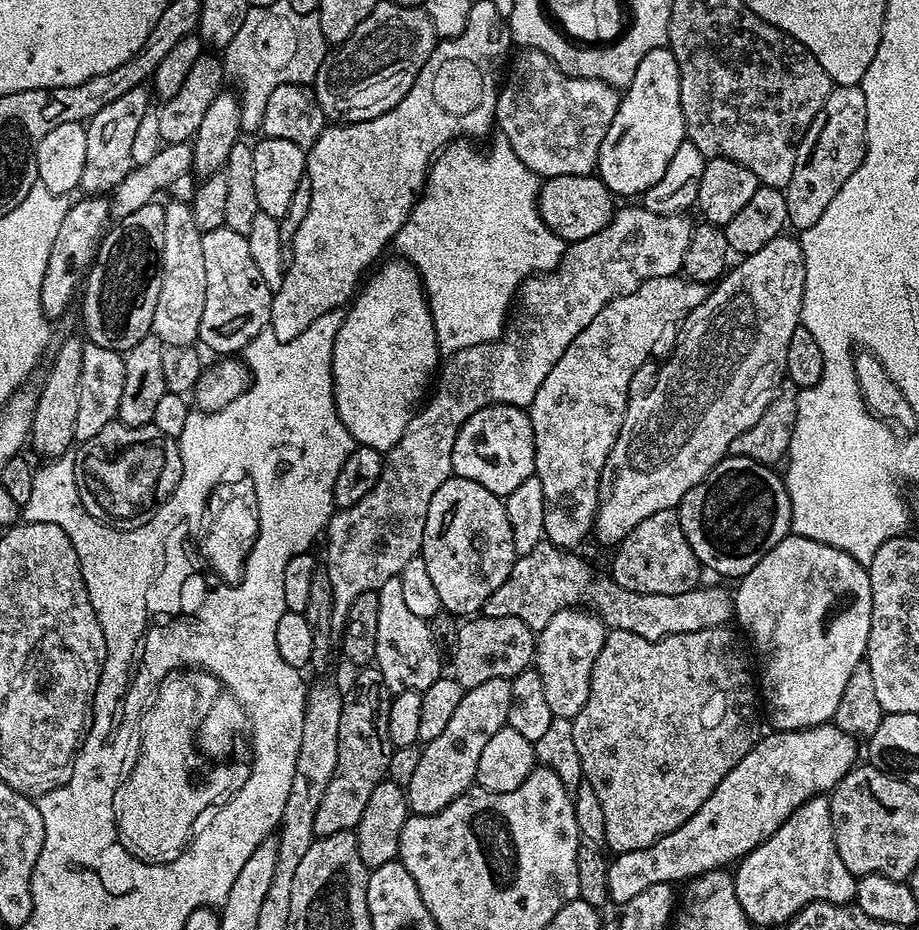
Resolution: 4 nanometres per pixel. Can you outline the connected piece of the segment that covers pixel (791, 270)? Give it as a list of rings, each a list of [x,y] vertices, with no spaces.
[[[788,235],[775,236],[770,242],[766,242],[766,246],[762,246],[762,250],[743,257],[737,268],[736,265],[729,267],[719,283],[709,291],[702,306],[695,308],[679,325],[680,337],[677,338],[676,345],[673,346],[672,353],[668,356],[668,361],[657,370],[653,380],[653,365],[651,363],[644,364],[634,374],[628,391],[628,409],[624,415],[622,430],[606,458],[606,466],[602,466],[602,474],[600,475],[601,497],[600,506],[596,509],[594,536],[597,536],[602,543],[615,546],[626,538],[626,534],[630,534],[630,530],[634,530],[634,526],[638,526],[638,522],[650,518],[650,514],[658,514],[658,510],[679,509],[684,495],[694,486],[698,486],[698,482],[702,482],[702,478],[706,478],[706,474],[710,474],[712,467],[728,455],[730,442],[734,442],[734,438],[738,438],[738,434],[750,430],[750,426],[754,426],[754,422],[758,422],[758,418],[762,418],[762,410],[766,410],[766,406],[770,406],[770,402],[776,397],[780,390],[780,384],[786,378],[786,350],[790,347],[790,337],[794,335],[796,328],[801,327],[802,290],[806,282],[804,255],[800,249],[800,241],[795,235]]]

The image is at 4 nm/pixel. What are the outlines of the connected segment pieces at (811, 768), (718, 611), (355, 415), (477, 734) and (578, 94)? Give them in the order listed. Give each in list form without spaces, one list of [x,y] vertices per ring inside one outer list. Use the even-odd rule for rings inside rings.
[[[835,723],[819,724],[813,728],[790,730],[789,732],[769,731],[769,736],[761,735],[758,743],[738,761],[738,763],[718,782],[716,789],[702,802],[702,806],[678,830],[658,838],[650,846],[642,850],[630,850],[613,855],[608,862],[606,886],[608,899],[613,905],[622,906],[630,902],[642,890],[659,884],[672,884],[681,880],[687,882],[703,872],[714,872],[725,869],[733,862],[744,859],[748,853],[753,852],[762,842],[769,840],[794,814],[798,806],[802,806],[810,798],[831,793],[836,783],[847,774],[849,770],[857,767],[856,743],[857,737],[850,732],[843,732]]]
[[[542,542],[534,546],[530,554],[517,556],[506,582],[502,582],[502,586],[498,586],[498,590],[494,590],[494,594],[490,594],[490,598],[485,602],[482,609],[483,615],[494,618],[507,616],[518,618],[526,622],[528,628],[539,630],[546,626],[546,622],[550,622],[550,618],[554,618],[554,614],[567,608],[583,606],[595,612],[603,620],[605,629],[626,630],[630,634],[638,634],[638,638],[647,640],[661,640],[674,634],[690,634],[694,630],[722,628],[733,619],[734,596],[729,589],[727,592],[726,589],[712,584],[709,588],[704,588],[705,586],[691,588],[686,590],[686,594],[642,594],[618,586],[618,582],[614,582],[611,575],[599,576],[582,557],[576,555],[580,554]]]
[[[399,263],[384,264],[376,273],[373,271],[367,277],[368,285],[366,280],[355,293],[334,338],[332,355],[338,418],[359,447],[373,448],[381,454],[387,454],[402,438],[442,360],[424,283],[411,264]]]
[[[490,678],[490,682],[481,682],[479,686],[465,691],[462,702],[458,702],[442,734],[420,748],[418,767],[406,785],[409,813],[423,814],[442,810],[450,801],[476,784],[478,757],[482,749],[486,742],[490,742],[490,738],[494,738],[494,734],[498,734],[498,730],[507,725],[511,689],[511,679]]]
[[[520,48],[511,57],[497,91],[494,124],[499,135],[514,146],[514,154],[537,176],[591,176],[620,98],[621,93],[612,85],[594,78],[567,76],[542,50]]]

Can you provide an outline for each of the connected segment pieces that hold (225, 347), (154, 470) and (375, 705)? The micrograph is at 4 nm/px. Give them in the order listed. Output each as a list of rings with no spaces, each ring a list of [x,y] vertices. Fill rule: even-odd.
[[[226,226],[203,233],[202,259],[206,261],[206,307],[202,309],[199,343],[205,344],[212,352],[220,352],[216,354],[243,353],[244,347],[264,328],[269,327],[273,289],[269,288],[266,278],[262,278],[262,270],[258,270],[250,254],[248,237]]]
[[[113,422],[102,426],[94,438],[83,441],[79,447],[72,461],[78,498],[82,498],[82,506],[90,515],[114,528],[127,530],[150,522],[180,481],[179,443],[152,424],[126,426]]]
[[[364,666],[359,669],[356,681],[343,693],[342,718],[338,722],[338,766],[330,786],[314,810],[314,834],[317,838],[350,832],[362,818],[366,802],[374,791],[374,786],[386,779],[394,741],[392,728],[388,725],[388,699],[390,693],[384,687],[384,679],[379,668]]]

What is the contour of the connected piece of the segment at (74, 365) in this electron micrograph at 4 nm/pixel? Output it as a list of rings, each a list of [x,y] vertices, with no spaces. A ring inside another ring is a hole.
[[[72,336],[64,340],[51,353],[52,369],[44,380],[44,385],[38,388],[34,418],[30,426],[30,448],[38,455],[44,456],[45,461],[57,460],[62,454],[70,451],[74,444],[72,431],[74,421],[78,418],[78,386],[82,374],[82,350],[85,341]],[[72,444],[72,445],[71,445]]]

